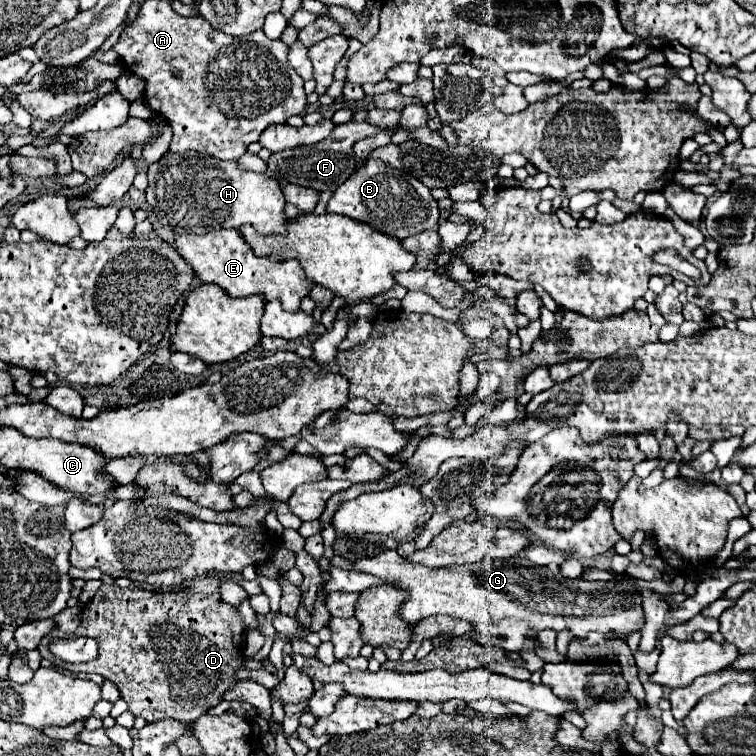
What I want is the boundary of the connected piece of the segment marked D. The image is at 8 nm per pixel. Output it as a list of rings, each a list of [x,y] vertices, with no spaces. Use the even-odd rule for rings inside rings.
[[[196,577],[186,589],[172,593],[154,593],[144,589],[120,589],[116,585],[102,585],[96,597],[82,607],[82,623],[76,637],[92,637],[98,641],[98,657],[80,663],[80,673],[98,673],[112,681],[120,697],[128,703],[128,711],[144,717],[148,723],[160,719],[178,719],[194,723],[210,705],[220,703],[226,689],[236,683],[234,671],[244,663],[244,625],[238,609],[220,601],[220,581],[214,577]]]

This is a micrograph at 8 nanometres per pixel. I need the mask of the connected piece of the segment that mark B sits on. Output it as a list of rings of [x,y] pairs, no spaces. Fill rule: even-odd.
[[[368,159],[362,169],[358,169],[350,179],[346,179],[346,183],[342,183],[342,187],[334,191],[332,199],[328,201],[328,213],[358,219],[400,241],[414,233],[434,229],[434,225],[438,227],[440,217],[438,203],[422,181],[376,159]],[[396,189],[406,189],[406,193],[396,193]]]

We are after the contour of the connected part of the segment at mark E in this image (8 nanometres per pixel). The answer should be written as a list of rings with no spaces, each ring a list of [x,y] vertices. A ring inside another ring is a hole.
[[[220,229],[206,235],[176,235],[176,249],[192,265],[202,283],[220,285],[230,297],[262,295],[264,301],[278,299],[284,311],[294,313],[300,311],[300,301],[310,297],[314,287],[314,281],[302,273],[298,261],[274,263],[268,257],[256,257],[236,229]]]

